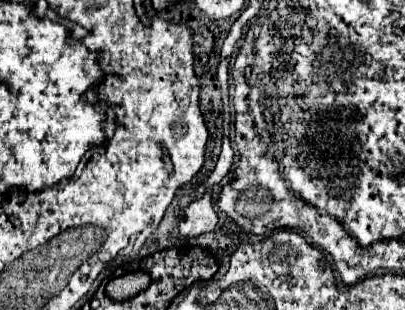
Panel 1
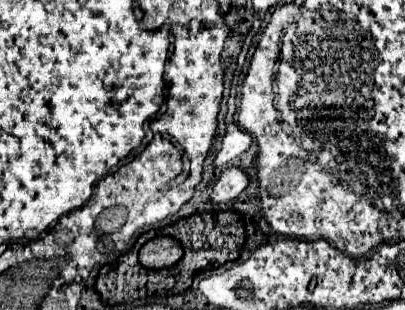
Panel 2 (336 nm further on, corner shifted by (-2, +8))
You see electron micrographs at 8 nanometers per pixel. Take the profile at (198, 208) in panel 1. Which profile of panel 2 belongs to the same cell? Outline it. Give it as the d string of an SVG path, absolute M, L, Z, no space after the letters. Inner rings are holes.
M238 164L228 166L222 176L218 178L218 182L214 184L212 190L212 202L214 204L226 204L232 202L240 196L240 192L250 184L250 178L246 174L246 170Z

